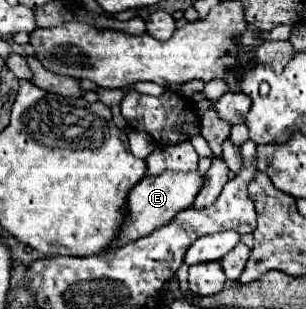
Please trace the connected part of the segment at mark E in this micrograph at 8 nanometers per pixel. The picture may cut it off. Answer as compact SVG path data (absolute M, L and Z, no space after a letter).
M197 170L195 172L163 172L159 176L145 176L131 190L129 220L127 220L127 224L123 224L123 236L119 240L115 240L115 244L111 244L111 248L129 244L129 242L145 236L147 232L153 232L155 228L161 228L163 224L171 222L171 218L175 214L179 214L183 208L191 208L191 204L201 188L203 188L203 176Z

